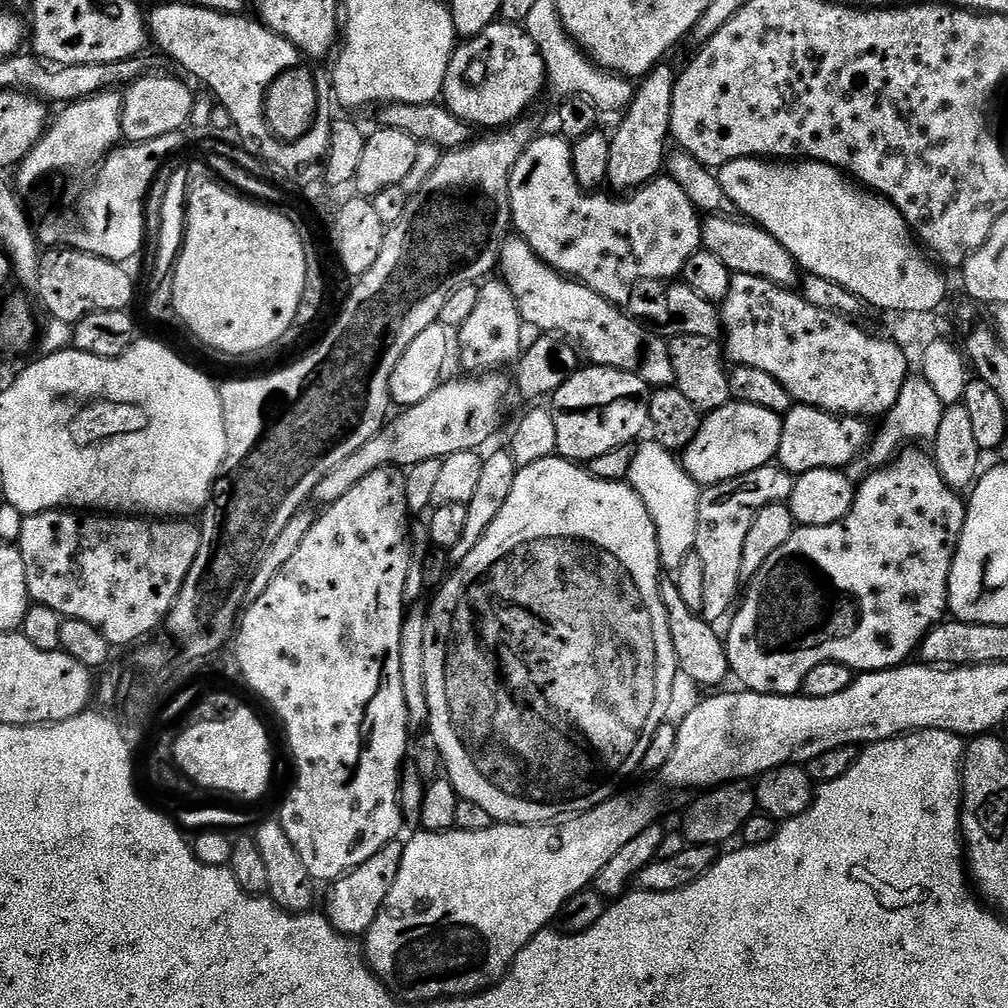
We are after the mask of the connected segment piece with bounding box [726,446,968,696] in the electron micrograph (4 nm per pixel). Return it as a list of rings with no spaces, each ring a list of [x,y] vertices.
[[[905,447],[891,463],[870,474],[858,485],[852,508],[843,522],[813,528],[797,527],[796,531],[790,534],[790,538],[786,538],[785,544],[778,546],[778,550],[774,550],[774,554],[770,554],[770,558],[762,562],[762,570],[758,570],[758,574],[754,574],[747,581],[746,591],[731,617],[733,620],[728,628],[728,636],[726,632],[728,667],[731,675],[737,676],[744,683],[741,685],[747,691],[759,692],[762,696],[797,695],[803,689],[806,674],[810,674],[810,670],[814,670],[814,666],[822,662],[842,662],[857,673],[881,672],[887,668],[898,668],[911,657],[908,656],[911,652],[913,655],[917,651],[926,633],[945,619],[948,612],[950,566],[954,562],[954,554],[960,541],[962,526],[968,517],[968,510],[961,493],[942,478],[935,459],[929,453],[927,456],[916,448],[919,447]]]

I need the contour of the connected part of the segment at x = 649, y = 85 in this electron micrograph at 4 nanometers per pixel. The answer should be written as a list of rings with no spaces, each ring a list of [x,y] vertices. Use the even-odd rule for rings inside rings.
[[[664,62],[657,64],[639,81],[632,103],[619,117],[616,133],[611,133],[610,170],[606,184],[609,189],[613,188],[613,193],[631,194],[665,171],[672,126],[672,95],[677,77],[677,73],[671,72],[666,65]]]

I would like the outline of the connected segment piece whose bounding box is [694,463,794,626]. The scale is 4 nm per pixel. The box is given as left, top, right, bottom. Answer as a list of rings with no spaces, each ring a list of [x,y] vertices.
[[[771,463],[758,470],[750,470],[750,474],[742,474],[701,491],[694,555],[702,558],[704,600],[699,615],[703,616],[707,624],[719,625],[719,620],[733,611],[742,592],[742,549],[746,543],[746,534],[750,526],[754,526],[758,510],[771,504],[787,502],[792,493],[793,479],[793,473]]]

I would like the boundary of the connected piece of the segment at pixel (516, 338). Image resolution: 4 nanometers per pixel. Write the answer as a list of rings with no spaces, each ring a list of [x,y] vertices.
[[[492,279],[480,288],[474,311],[458,330],[460,364],[468,371],[465,372],[468,374],[487,374],[503,369],[503,364],[510,363],[511,365],[522,352],[522,343],[520,344],[522,321],[518,306],[514,302],[514,294],[510,294],[503,280]]]

